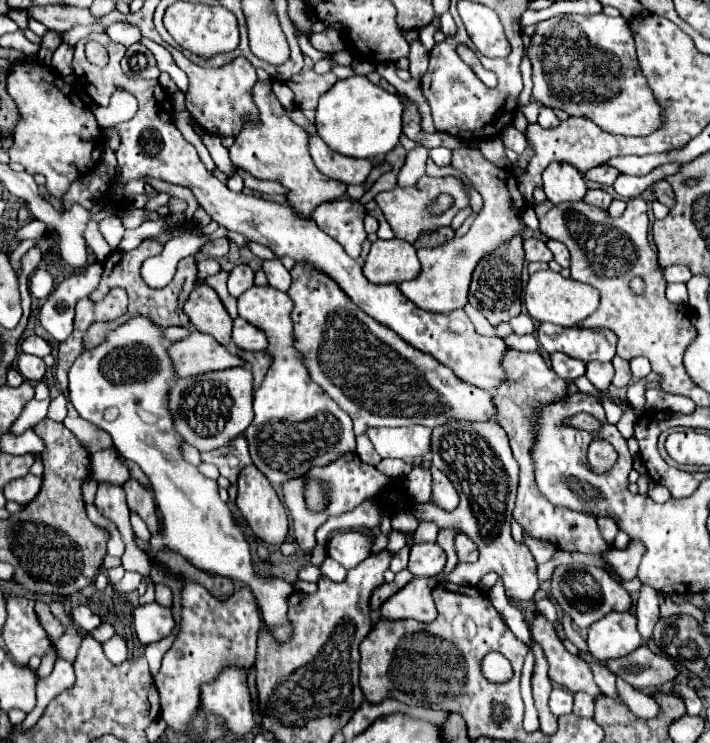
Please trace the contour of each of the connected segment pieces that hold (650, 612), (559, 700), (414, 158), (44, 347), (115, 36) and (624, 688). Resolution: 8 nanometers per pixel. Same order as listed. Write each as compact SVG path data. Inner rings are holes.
M644 586L640 590L640 598L636 604L636 618L638 618L638 632L644 642L652 638L652 630L660 618L658 612L658 592L650 586Z
M554 688L550 694L550 710L556 716L564 716L572 712L572 694L566 688Z
M414 148L406 156L406 164L402 166L398 174L398 184L408 188L420 180L420 176L426 174L426 160L428 160L428 150L426 148Z
M36 334L24 338L24 342L22 342L22 352L24 354L34 354L34 356L44 358L46 354L50 354L50 350L52 350L50 344L46 340L42 340L40 336L36 336Z
M118 22L118 24L112 24L106 34L114 40L114 42L120 42L124 46L132 46L140 40L140 30L132 24L124 24L124 22Z
M618 678L616 686L618 686L618 690L620 690L620 698L626 700L628 708L630 708L636 716L640 716L640 718L644 720L658 716L659 706L652 694L646 694L646 692L642 692L642 690L632 688L632 686L630 686L628 682L624 682L622 678Z

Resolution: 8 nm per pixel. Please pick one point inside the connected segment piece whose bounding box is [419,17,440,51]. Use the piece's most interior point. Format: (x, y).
(426, 35)

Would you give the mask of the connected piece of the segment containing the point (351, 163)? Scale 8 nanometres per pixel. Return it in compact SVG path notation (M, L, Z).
M310 136L310 154L322 174L346 184L364 184L374 168L372 160L368 158L348 158L332 152L318 136Z

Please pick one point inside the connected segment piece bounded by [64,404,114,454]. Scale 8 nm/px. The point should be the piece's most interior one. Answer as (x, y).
(94, 438)

